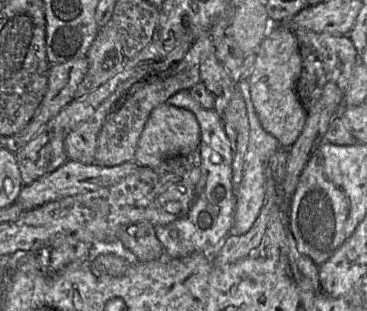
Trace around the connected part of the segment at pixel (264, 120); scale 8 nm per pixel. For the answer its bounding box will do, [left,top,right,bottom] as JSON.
[248,23,307,149]

